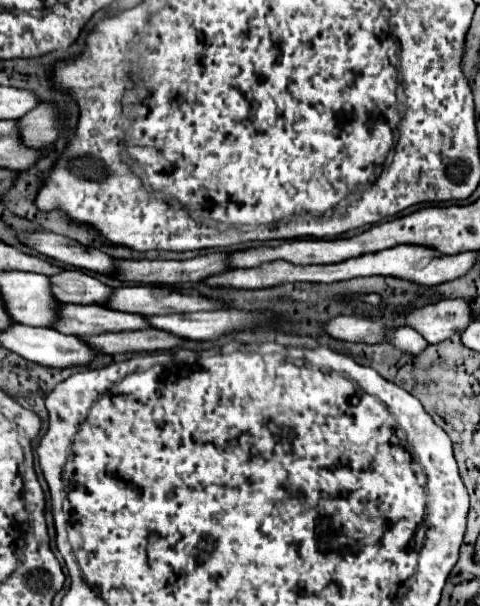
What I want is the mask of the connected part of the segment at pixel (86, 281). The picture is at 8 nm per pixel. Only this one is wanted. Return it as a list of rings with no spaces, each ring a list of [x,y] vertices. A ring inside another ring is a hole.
[[[65,270],[51,278],[53,296],[65,304],[99,304],[105,306],[113,288],[99,282],[83,270]]]

